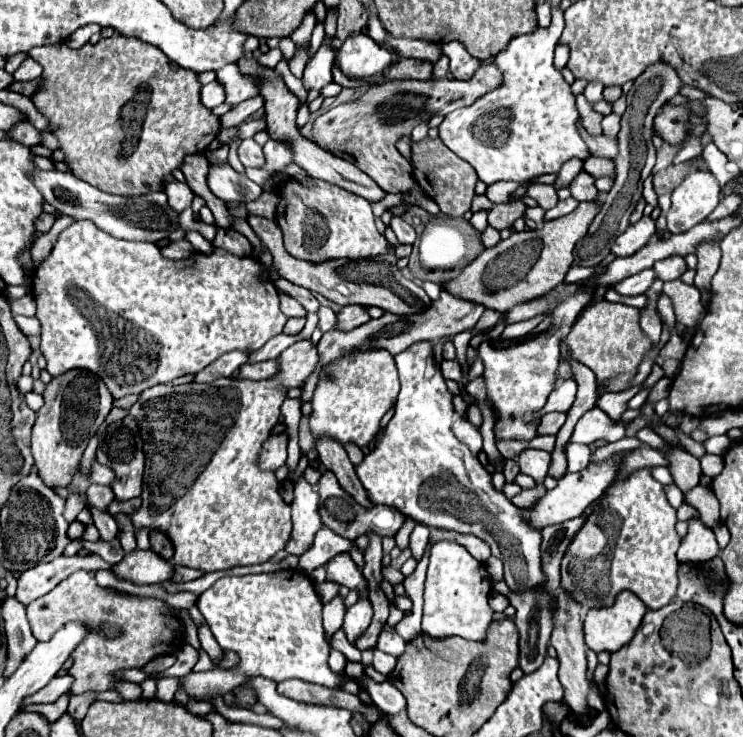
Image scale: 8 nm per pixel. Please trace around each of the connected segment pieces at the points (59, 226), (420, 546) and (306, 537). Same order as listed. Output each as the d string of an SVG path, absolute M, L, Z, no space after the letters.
M61 216L61 218L55 220L53 228L51 228L47 234L41 234L41 236L35 240L35 244L33 244L33 248L31 248L33 268L37 268L37 266L51 254L53 244L57 242L57 236L59 236L59 234L63 232L63 228L67 228L69 224L73 224L73 218L69 218L69 216Z
M415 524L413 528L413 534L411 534L411 554L413 558L419 562L425 554L425 548L427 548L427 540L429 540L429 528L421 526L421 524Z
M303 476L295 486L295 500L291 508L293 508L293 532L285 546L285 552L301 556L313 546L315 534L323 528L319 516L319 492Z

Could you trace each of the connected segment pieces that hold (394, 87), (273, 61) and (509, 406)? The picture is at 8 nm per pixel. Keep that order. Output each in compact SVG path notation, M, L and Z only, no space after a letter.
M481 66L471 80L387 80L381 86L369 88L361 98L339 104L333 110L321 114L315 120L313 136L321 148L341 158L353 160L363 172L367 172L387 194L403 194L413 186L413 168L407 158L399 154L395 142L411 134L411 130L431 120L435 114L449 114L457 108L471 106L475 100L493 92L503 84L503 74L497 66Z
M273 48L273 50L269 50L267 54L259 56L259 64L265 64L265 66L269 66L269 68L275 68L281 58L283 58L281 50L279 50L279 48Z
M595 266L595 272L581 280L581 288L564 303L559 304L554 312L551 312L551 324L545 332L533 336L531 340L505 348L505 350L495 350L489 346L489 342L481 342L479 354L485 362L485 382L487 382L487 396L491 398L493 406L499 410L499 422L495 424L495 436L497 438L513 438L513 440L531 440L537 436L537 422L525 424L523 414L541 410L547 402L547 396L553 392L557 386L557 364L560 360L560 342L570 332L577 317L584 307L591 300L597 290L597 278L607 270L607 266Z

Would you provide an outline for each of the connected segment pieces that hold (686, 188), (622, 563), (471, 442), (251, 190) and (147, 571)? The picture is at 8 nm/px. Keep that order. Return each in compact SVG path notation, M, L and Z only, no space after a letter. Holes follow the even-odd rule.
M689 170L685 180L673 190L673 204L667 212L667 230L681 234L703 222L719 204L719 184L709 170Z
M651 468L631 472L625 480L613 482L593 506L587 522L573 536L561 558L561 590L585 610L613 606L619 592L633 592L647 608L669 604L679 586L675 552L681 544L675 532L677 510L669 504L663 484L651 476ZM605 570L611 586L605 586Z
M455 418L453 432L455 432L455 436L457 436L475 456L481 452L481 432L479 432L479 428L475 428L469 420L465 420L465 418Z
M227 162L225 164L209 164L207 184L211 192L221 200L235 200L235 202L251 202L261 196L261 186L253 184L247 176L233 170Z
M135 550L125 554L125 558L113 566L113 574L117 578L135 584L159 584L171 580L173 570L173 564L157 556L153 550Z

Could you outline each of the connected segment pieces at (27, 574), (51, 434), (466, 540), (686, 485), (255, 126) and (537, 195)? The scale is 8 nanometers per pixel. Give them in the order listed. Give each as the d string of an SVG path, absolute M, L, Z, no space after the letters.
M61 556L47 564L37 564L37 566L25 570L17 580L15 598L23 604L29 604L29 602L37 600L39 596L47 594L49 590L53 590L61 580L65 580L67 574L73 574L77 570L97 572L97 570L111 570L111 566L105 560L95 558L95 556Z
M73 370L61 378L53 378L45 388L43 398L45 404L37 412L37 422L33 426L31 438L35 468L49 488L67 488L79 468L81 454L87 448L91 436L111 412L113 396L109 396L109 390L105 388L101 378L85 370Z
M457 534L457 540L459 540L459 544L461 544L463 548L467 548L467 550L471 552L471 556L473 556L475 560L479 560L479 562L485 562L485 560L491 556L489 546L487 546L483 540L477 540L477 536L461 536L461 534Z
M671 448L671 454L667 454L669 458L669 470L675 478L675 484L687 492L691 488L695 488L701 480L701 466L699 466L699 460L695 456L691 456L689 452L685 450L677 450L677 448Z
M253 120L249 122L243 122L238 128L239 137L244 140L252 138L256 133L262 130L266 130L265 120Z
M531 184L527 188L527 196L537 200L537 204L543 208L543 210L549 210L553 206L557 206L559 198L557 198L557 192L551 184Z

